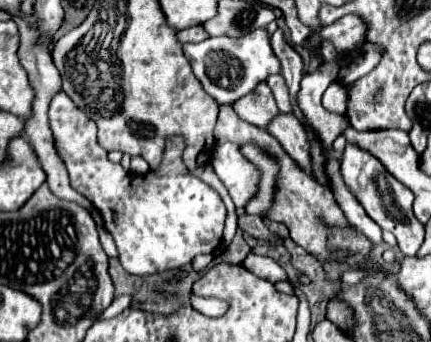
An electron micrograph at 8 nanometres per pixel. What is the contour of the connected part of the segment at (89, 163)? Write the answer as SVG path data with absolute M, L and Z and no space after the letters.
M57 93L53 97L51 107L49 107L49 123L51 123L51 131L55 135L57 153L63 159L63 163L67 165L67 171L71 177L71 187L77 193L81 193L83 197L87 197L93 207L99 209L99 213L103 217L103 225L111 233L117 253L119 253L119 261L127 273L153 275L153 273L161 273L161 271L169 271L169 269L179 269L179 267L191 263L191 259L195 255L215 253L221 247L225 219L227 219L227 207L213 187L209 187L207 183L203 183L201 179L191 175L189 169L185 167L183 151L185 151L187 143L185 143L183 135L167 137L161 165L155 169L149 169L145 175L137 175L137 173L123 169L121 163L109 161L107 151L103 151L103 147L99 147L99 143L97 143L95 123L65 93Z

